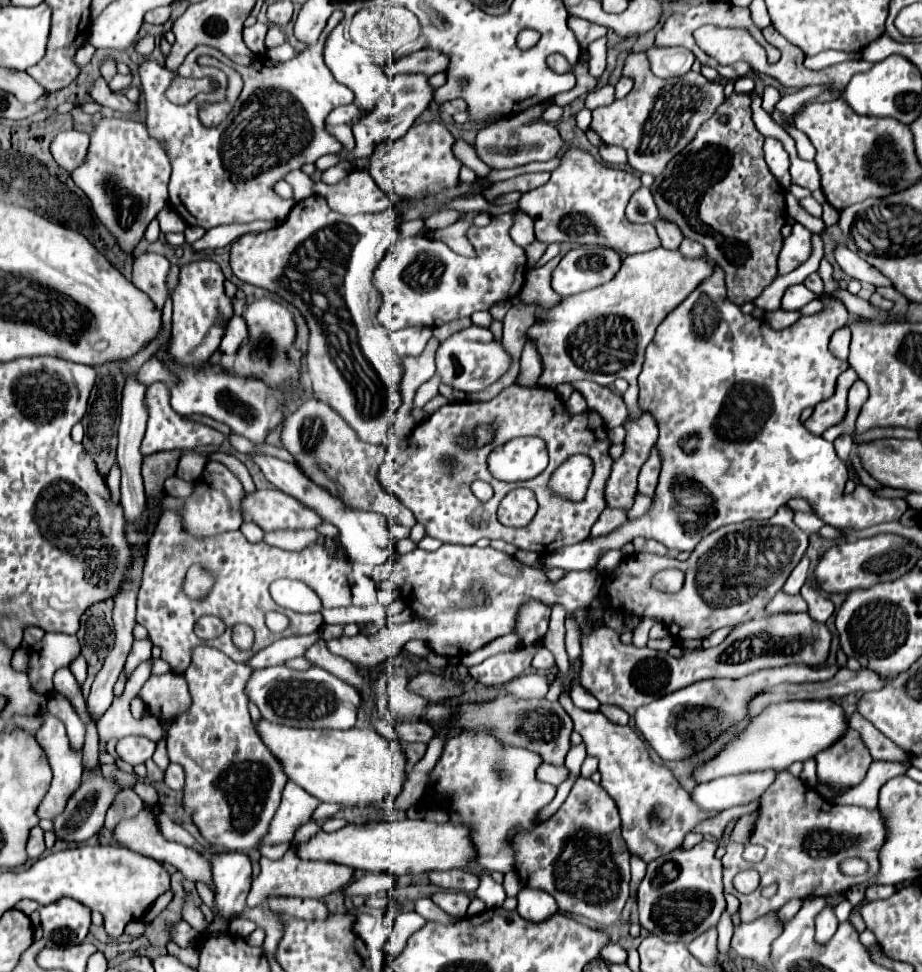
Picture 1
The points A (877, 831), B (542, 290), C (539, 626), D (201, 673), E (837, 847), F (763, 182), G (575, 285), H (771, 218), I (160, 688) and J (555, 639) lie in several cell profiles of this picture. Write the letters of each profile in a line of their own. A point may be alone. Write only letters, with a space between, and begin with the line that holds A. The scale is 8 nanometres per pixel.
A E
B
C
D
F H
G
I
J

